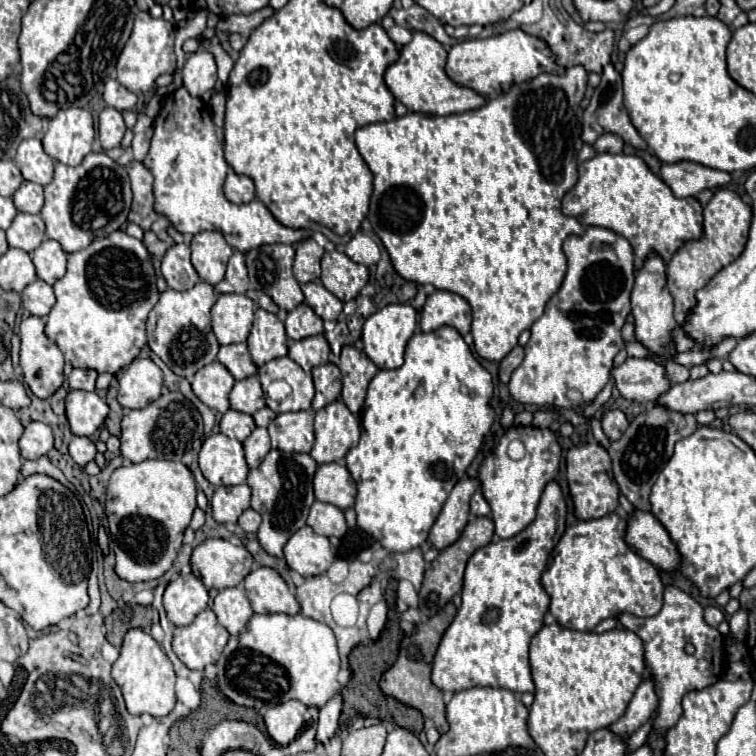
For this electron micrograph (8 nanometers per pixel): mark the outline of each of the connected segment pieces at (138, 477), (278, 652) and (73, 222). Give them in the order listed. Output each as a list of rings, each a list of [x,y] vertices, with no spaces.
[[[148,459],[118,467],[106,491],[110,549],[116,555],[116,573],[124,581],[152,581],[174,563],[182,535],[196,509],[196,481],[182,461]]]
[[[254,615],[250,619],[248,631],[240,637],[230,637],[228,645],[222,651],[222,657],[216,663],[218,667],[218,685],[222,693],[232,699],[236,705],[252,707],[258,713],[266,713],[268,707],[298,699],[304,705],[322,707],[330,697],[336,695],[336,675],[340,671],[340,657],[336,649],[336,637],[328,625],[322,625],[310,617],[300,615]]]
[[[90,153],[76,167],[58,163],[54,179],[44,187],[44,199],[40,217],[46,223],[46,237],[58,241],[66,253],[74,253],[86,249],[94,239],[106,237],[126,225],[132,205],[132,187],[122,165],[106,153]]]

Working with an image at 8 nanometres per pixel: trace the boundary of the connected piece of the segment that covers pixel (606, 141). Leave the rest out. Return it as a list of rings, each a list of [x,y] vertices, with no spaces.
[[[604,133],[596,143],[594,143],[594,149],[598,149],[600,153],[606,151],[606,153],[622,153],[624,149],[624,141],[622,137],[614,135],[614,133]]]

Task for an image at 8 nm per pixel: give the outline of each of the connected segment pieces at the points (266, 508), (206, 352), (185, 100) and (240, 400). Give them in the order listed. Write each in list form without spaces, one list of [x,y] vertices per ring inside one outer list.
[[[272,449],[258,469],[248,475],[248,485],[252,489],[252,509],[262,515],[262,525],[258,529],[258,541],[274,557],[282,557],[282,547],[294,531],[306,525],[306,517],[314,499],[312,479],[318,463],[308,453],[282,453]]]
[[[198,281],[188,291],[174,291],[166,289],[160,295],[160,301],[150,311],[146,321],[146,333],[148,333],[148,345],[150,349],[180,377],[186,377],[192,381],[194,373],[212,361],[216,361],[218,355],[218,341],[212,331],[210,323],[210,309],[216,303],[218,295],[214,293],[214,287],[206,281]]]
[[[186,87],[162,99],[162,109],[154,119],[152,145],[142,163],[154,175],[154,209],[166,215],[180,233],[196,235],[208,229],[220,231],[226,243],[242,253],[264,243],[298,243],[304,239],[304,231],[294,231],[278,223],[262,201],[256,199],[236,205],[226,199],[222,187],[228,163],[222,143],[218,143],[210,109],[200,97],[192,97]]]
[[[248,377],[244,381],[238,381],[230,391],[230,409],[254,415],[262,407],[266,407],[266,403],[258,377]]]

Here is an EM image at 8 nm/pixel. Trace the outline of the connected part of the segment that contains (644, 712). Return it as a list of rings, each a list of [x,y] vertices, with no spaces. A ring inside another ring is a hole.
[[[646,675],[644,681],[638,685],[624,717],[620,717],[614,725],[608,729],[614,733],[634,733],[640,725],[648,721],[652,711],[658,707],[658,693],[656,693],[656,681],[652,675]]]

